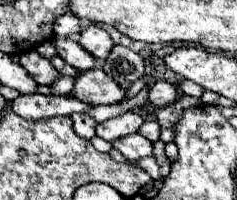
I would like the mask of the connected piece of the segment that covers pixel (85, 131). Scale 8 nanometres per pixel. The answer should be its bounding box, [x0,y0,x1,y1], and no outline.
[71,114,97,140]

